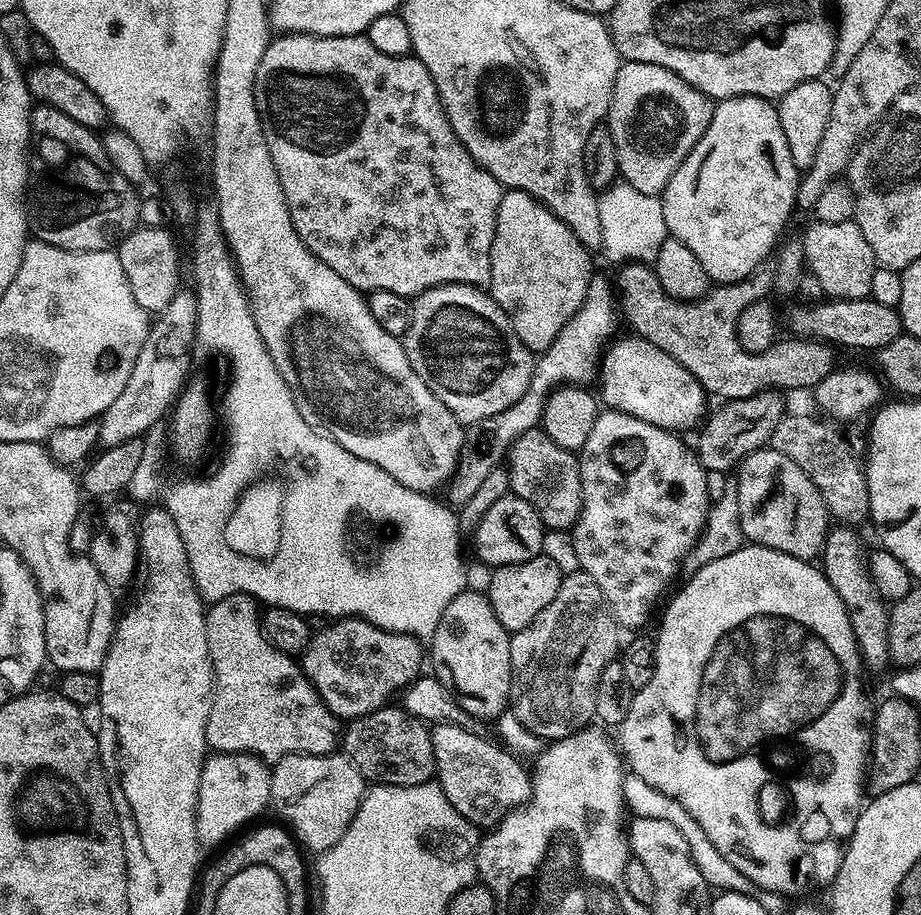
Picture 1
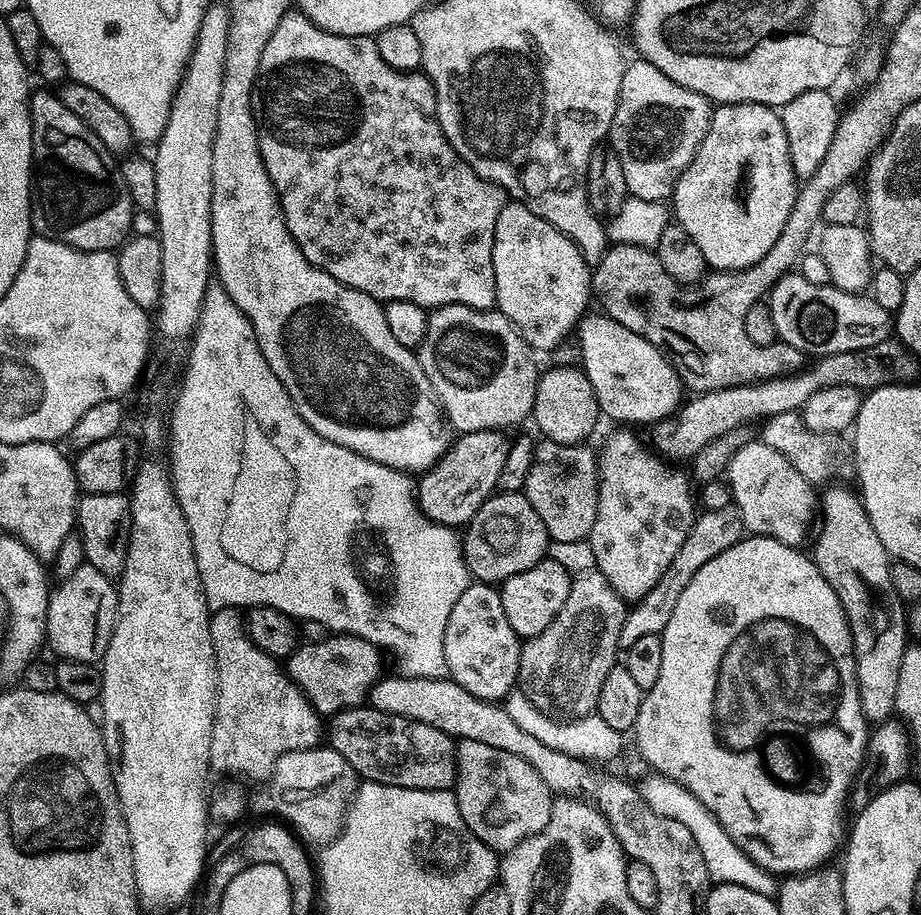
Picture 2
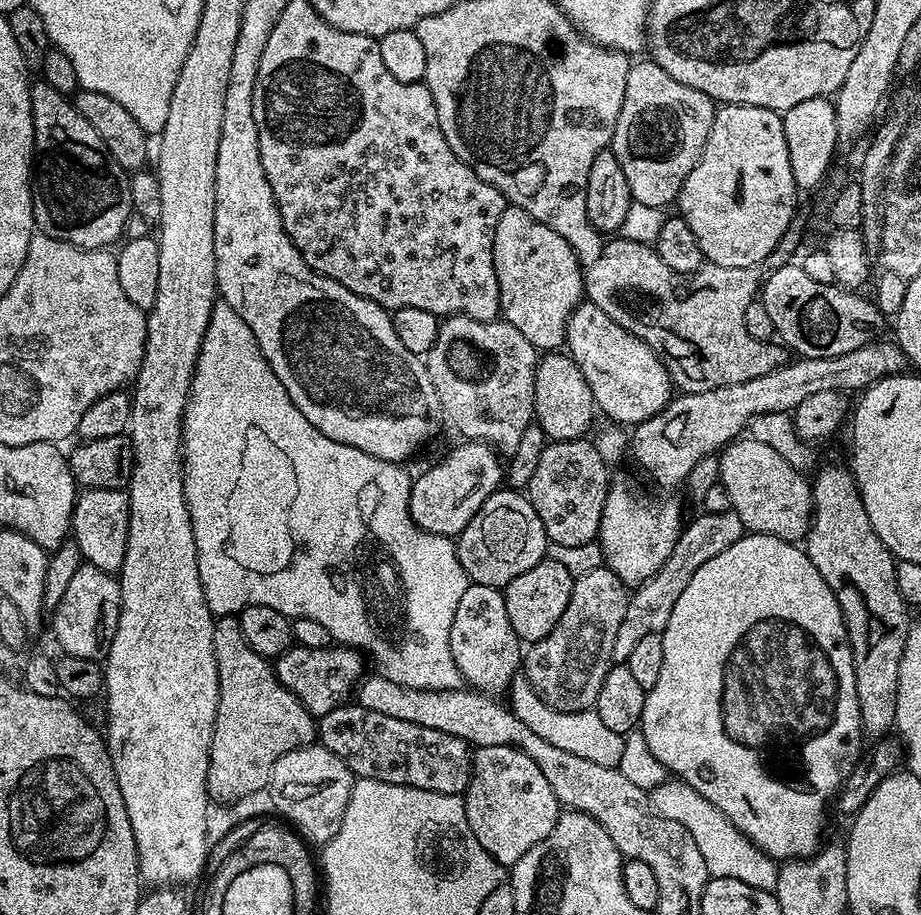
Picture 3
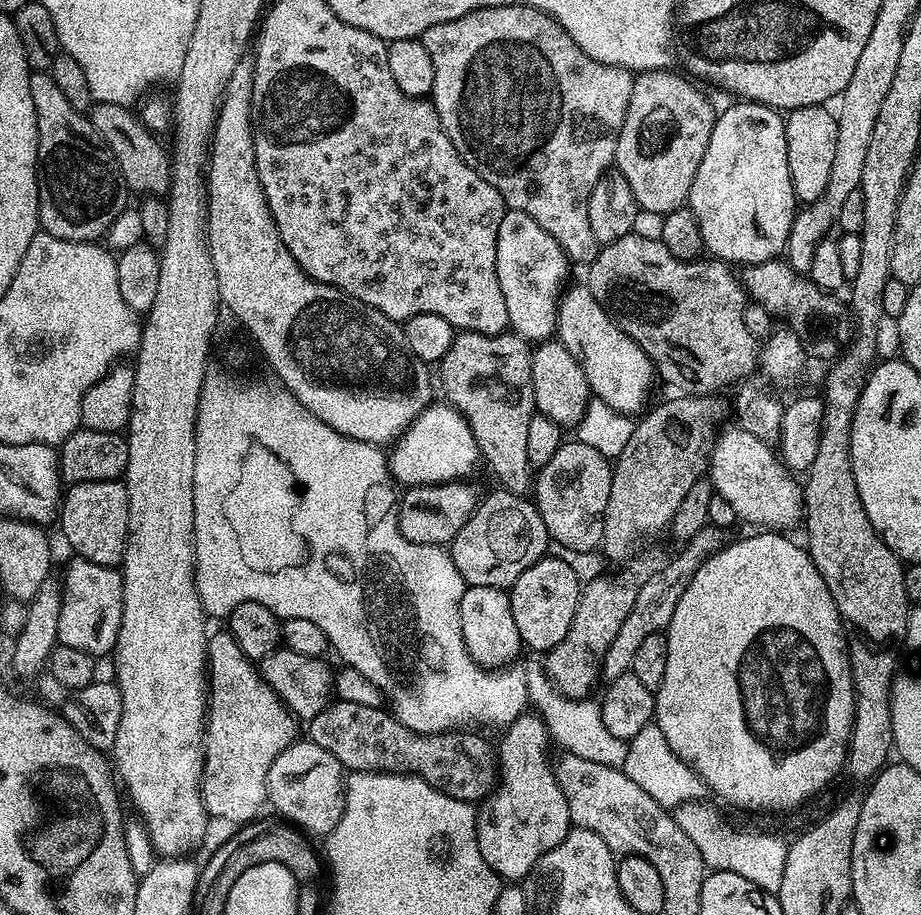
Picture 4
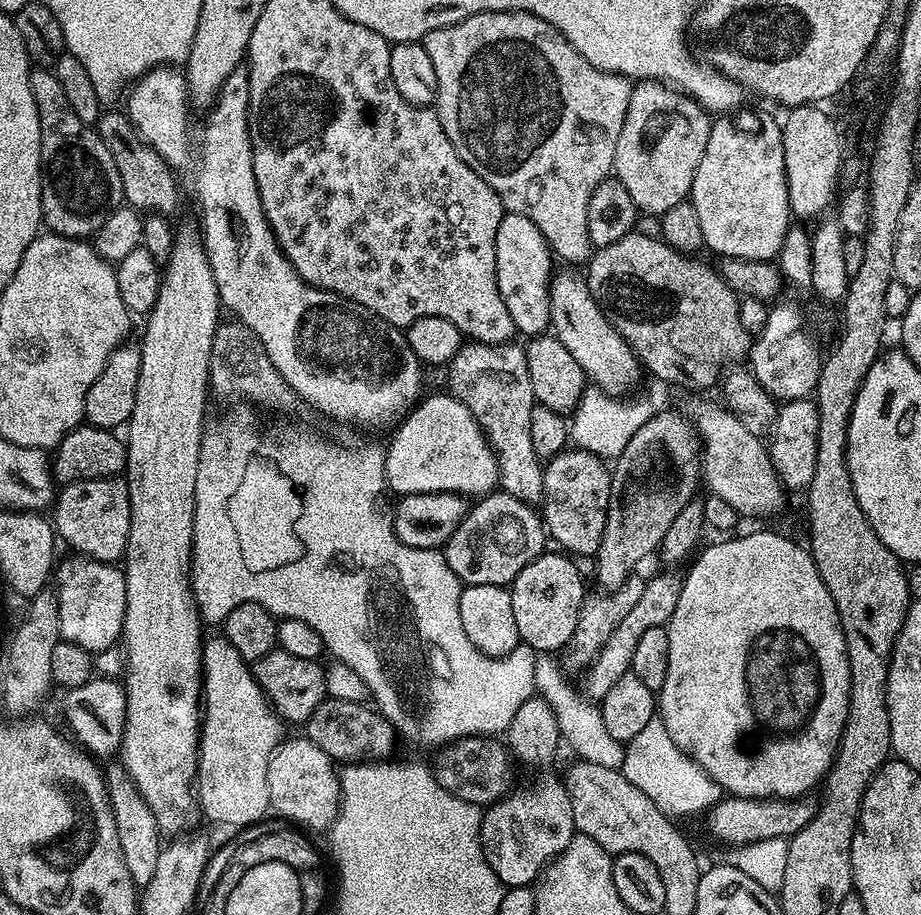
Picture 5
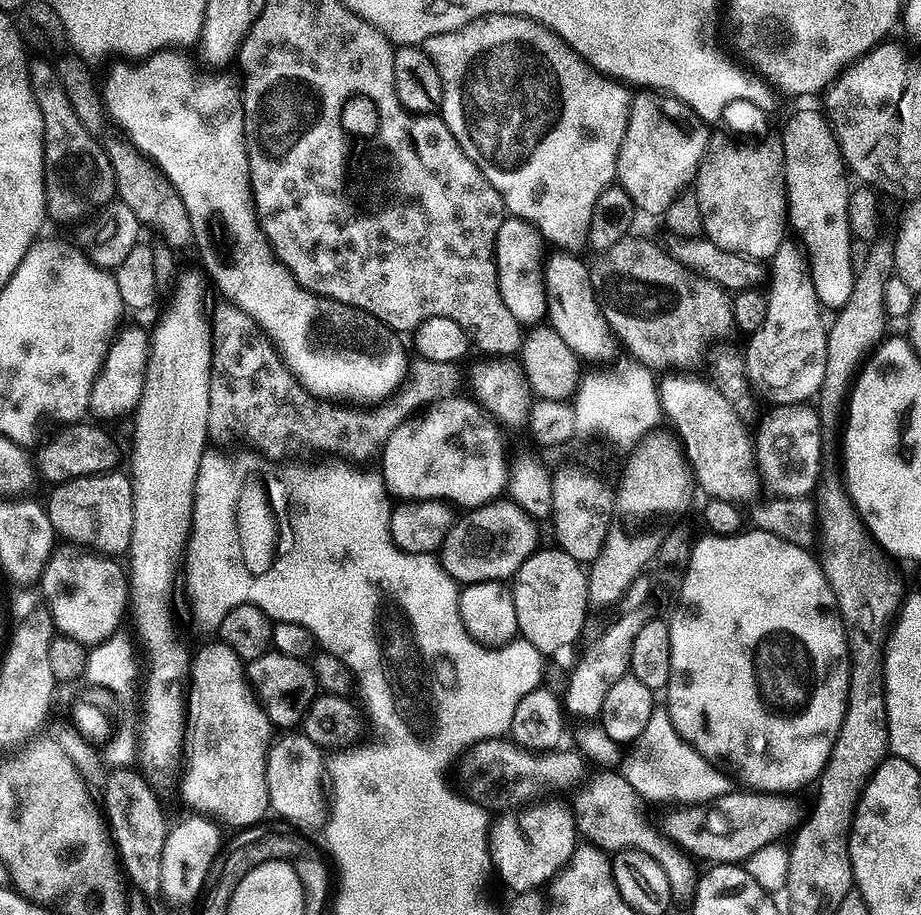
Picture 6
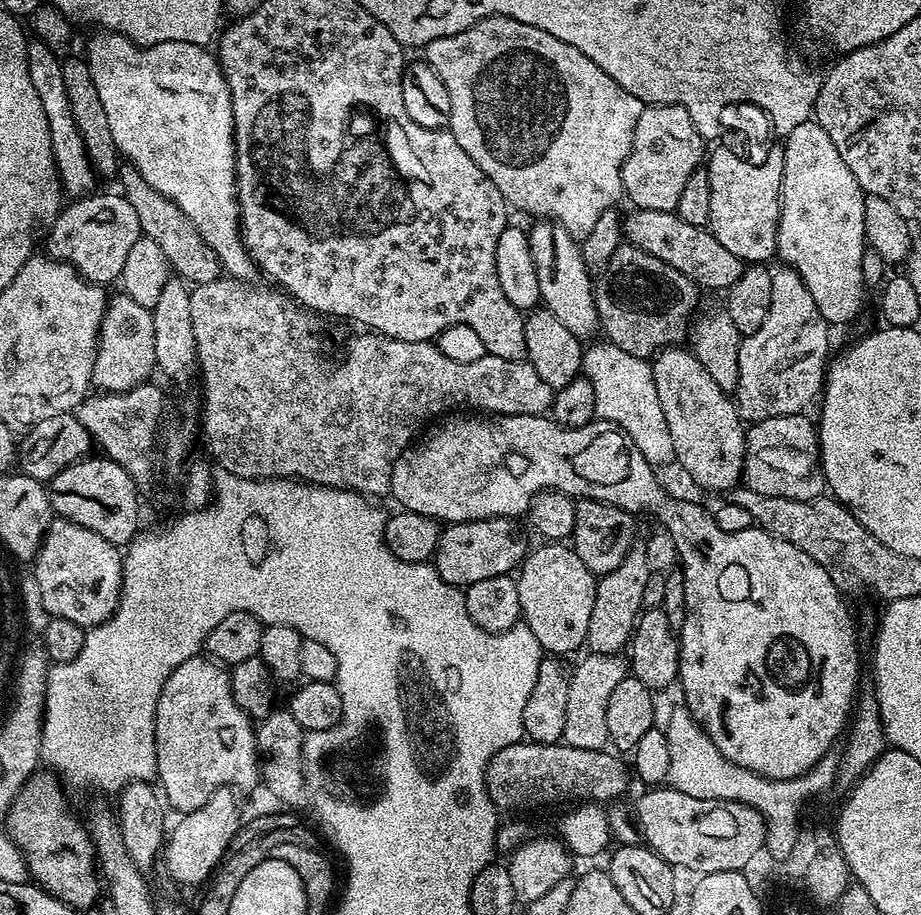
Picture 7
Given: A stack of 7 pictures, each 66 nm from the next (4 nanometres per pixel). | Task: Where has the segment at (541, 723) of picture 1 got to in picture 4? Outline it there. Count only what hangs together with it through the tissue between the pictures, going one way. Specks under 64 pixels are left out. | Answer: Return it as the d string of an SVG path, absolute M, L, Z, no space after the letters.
M654 546L644 552L635 553L629 559L629 570L618 572L614 576L600 576L583 585L580 590L580 601L578 610L574 610L574 622L570 622L570 630L566 630L566 638L558 642L547 656L543 657L542 663L547 678L553 688L560 692L560 695L570 700L583 700L591 697L592 687L596 679L601 679L606 650L610 650L610 642L614 642L614 634L622 628L627 614L634 606L638 596L638 590L648 577L653 577L665 567L671 559L671 553Z

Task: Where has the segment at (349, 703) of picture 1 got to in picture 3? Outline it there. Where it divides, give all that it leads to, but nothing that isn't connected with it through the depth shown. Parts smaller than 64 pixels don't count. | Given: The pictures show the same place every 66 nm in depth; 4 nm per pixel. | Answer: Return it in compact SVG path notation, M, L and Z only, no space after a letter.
M293 646L275 657L274 667L280 684L286 686L286 690L290 690L298 698L298 702L302 702L302 706L306 706L311 716L319 718L330 714L330 710L334 710L340 704L349 703L351 696L348 695L357 691L365 675L363 659L365 660L365 657L357 649L347 646Z

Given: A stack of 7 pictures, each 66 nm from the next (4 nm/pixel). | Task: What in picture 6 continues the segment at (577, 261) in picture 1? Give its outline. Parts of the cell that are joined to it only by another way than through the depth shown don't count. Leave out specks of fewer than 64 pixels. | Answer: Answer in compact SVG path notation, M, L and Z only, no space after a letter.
M505 218L496 235L496 269L502 302L522 326L535 326L547 317L548 299L544 289L546 241L528 220Z

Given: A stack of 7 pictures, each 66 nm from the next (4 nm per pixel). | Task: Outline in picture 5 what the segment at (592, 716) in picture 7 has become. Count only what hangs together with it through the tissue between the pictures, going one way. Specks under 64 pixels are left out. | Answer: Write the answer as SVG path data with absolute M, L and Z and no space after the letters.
M661 570L652 580L647 581L641 598L631 607L630 614L619 622L614 634L610 634L610 638L606 638L596 660L586 669L586 675L583 677L583 679L585 678L584 688L593 696L588 695L593 701L603 700L604 695L610 690L610 686L614 686L614 682L618 682L618 678L629 675L634 650L638 646L639 639L642 638L642 634L646 634L646 630L667 625L668 620L674 614L674 606L678 606L678 594L682 594L683 585L684 577L676 570Z

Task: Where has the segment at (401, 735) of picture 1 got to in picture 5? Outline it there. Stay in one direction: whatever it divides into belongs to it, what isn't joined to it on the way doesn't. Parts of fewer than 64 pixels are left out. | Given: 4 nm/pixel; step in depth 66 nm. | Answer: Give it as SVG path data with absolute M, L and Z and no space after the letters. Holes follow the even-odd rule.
M325 698L314 710L314 714L310 714L306 738L336 762L383 761L391 757L393 726L379 711L371 707L368 709L366 705L364 702L355 704ZM483 735L466 736L454 740L434 763L436 781L445 788L451 796L464 800L470 806L487 806L504 799L512 784L513 757L509 749L496 738L485 739Z

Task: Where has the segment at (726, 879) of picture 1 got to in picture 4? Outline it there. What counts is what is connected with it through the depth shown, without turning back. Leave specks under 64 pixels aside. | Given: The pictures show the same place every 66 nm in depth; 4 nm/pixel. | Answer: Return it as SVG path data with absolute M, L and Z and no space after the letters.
M687 800L674 809L678 826L682 826L682 834L698 846L698 854L702 854L705 869L713 872L729 872L746 878L746 882L754 882L754 886L763 888L765 892L779 893L782 886L782 870L786 870L786 854L788 844L776 836L767 836L764 832L743 832L724 821L724 816L716 808L704 804L700 800Z

